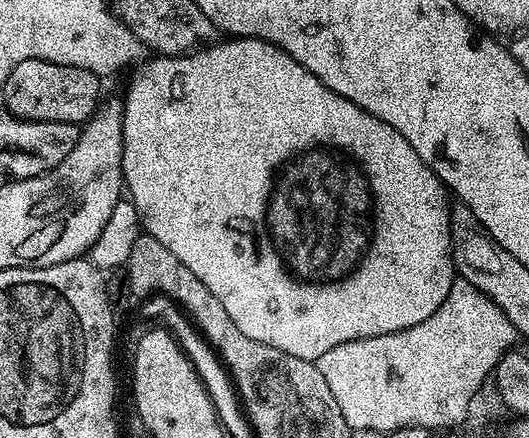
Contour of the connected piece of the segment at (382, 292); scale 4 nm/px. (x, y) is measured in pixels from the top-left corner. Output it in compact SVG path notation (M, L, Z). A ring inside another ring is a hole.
M230 37L225 41L227 43L215 41L197 51L184 55L150 57L154 58L150 60L147 58L141 64L143 67L130 79L130 88L127 89L126 95L124 94L122 104L122 112L124 113L124 125L122 126L122 178L125 190L128 192L129 202L134 204L138 214L141 230L147 235L156 237L156 241L160 241L160 245L164 245L164 249L170 250L195 277L200 277L200 281L204 281L204 285L208 285L208 290L219 299L220 305L224 305L228 317L232 317L232 321L239 327L240 333L252 337L252 341L264 341L264 345L272 345L272 349L292 353L292 357L317 361L320 357L324 357L324 353L328 353L328 349L336 349L336 345L344 345L348 341L356 341L357 339L396 333L400 329L420 325L420 321L428 321L428 317L432 317L432 313L436 313L436 309L440 309L440 305L444 305L444 297L448 297L456 278L454 242L450 232L452 199L448 194L448 189L438 180L436 173L432 173L432 169L428 165L424 165L424 161L420 161L420 153L416 153L416 149L412 149L412 145L408 145L408 141L404 141L404 137L400 137L400 133L396 133L396 129L392 129L392 125L380 121L380 117L372 117L372 113L360 109L360 105L356 105L348 97L328 89L328 85L324 85L324 81L320 81L320 77L308 73L308 69L304 69L304 65L300 65L300 61L293 59L284 49L280 49L263 39Z

